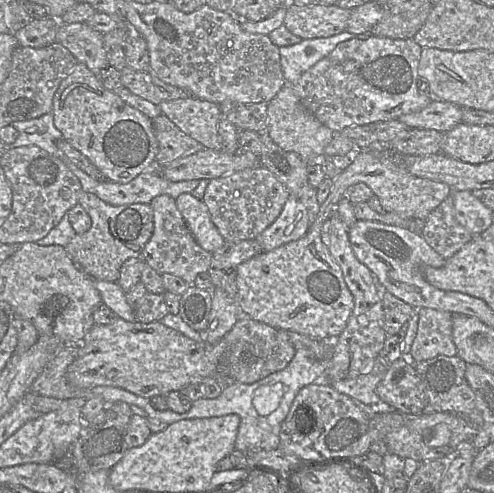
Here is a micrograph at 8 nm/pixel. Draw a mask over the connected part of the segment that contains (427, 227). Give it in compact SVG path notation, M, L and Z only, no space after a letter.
M454 191L423 221L420 235L444 260L474 238L454 216Z

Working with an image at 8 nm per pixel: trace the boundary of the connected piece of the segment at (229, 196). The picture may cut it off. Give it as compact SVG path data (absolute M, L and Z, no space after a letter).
M261 165L211 179L203 202L210 218L225 241L237 242L256 238L280 215L289 193L280 181Z

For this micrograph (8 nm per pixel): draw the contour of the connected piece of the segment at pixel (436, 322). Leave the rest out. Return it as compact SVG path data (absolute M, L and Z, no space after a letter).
M420 308L417 333L410 350L413 363L437 356L456 356L457 349L452 339L452 314L445 311Z

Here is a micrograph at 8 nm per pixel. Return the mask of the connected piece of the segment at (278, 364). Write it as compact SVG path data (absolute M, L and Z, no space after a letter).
M238 305L236 319L232 329L223 337L225 350L218 360L217 375L227 376L233 383L252 384L287 367L295 355L296 348L289 342L285 332L280 332L276 328L251 319Z

